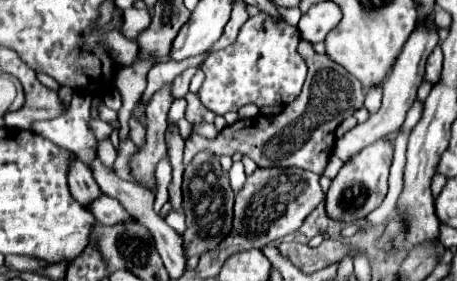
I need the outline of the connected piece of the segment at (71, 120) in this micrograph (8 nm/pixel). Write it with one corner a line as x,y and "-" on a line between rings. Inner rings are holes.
75,90
67,114
49,122
37,122
35,132
51,140
53,144
79,154
79,158
83,158
83,162
89,166
97,152
95,134
87,126
87,122
91,120
89,108
91,102
85,100
85,92

